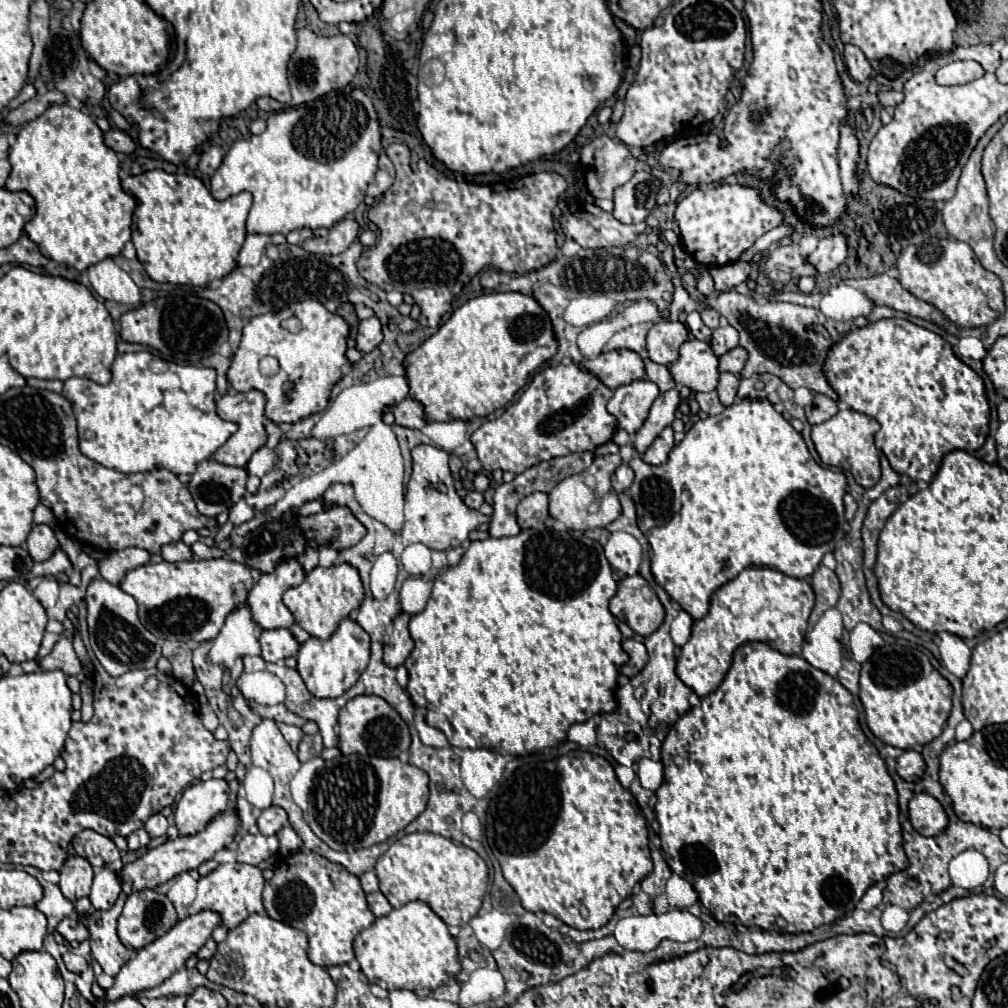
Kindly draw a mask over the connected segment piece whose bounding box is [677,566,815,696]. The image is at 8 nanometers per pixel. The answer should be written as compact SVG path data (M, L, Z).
M745 568L737 578L723 584L711 598L709 614L693 622L689 642L677 660L679 678L695 694L707 696L725 678L733 652L747 642L765 642L783 654L801 654L807 620L815 606L813 588L799 578L791 578L773 568Z

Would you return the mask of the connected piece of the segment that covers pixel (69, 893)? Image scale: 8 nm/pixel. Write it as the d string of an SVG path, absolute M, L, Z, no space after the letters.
M69 856L59 874L61 874L59 888L67 900L75 902L89 894L91 880L93 880L93 868L89 866L85 858Z

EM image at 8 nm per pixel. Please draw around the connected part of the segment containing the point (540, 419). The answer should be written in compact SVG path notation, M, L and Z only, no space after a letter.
M575 362L547 366L547 368L543 368L541 372L537 372L533 376L529 386L525 388L525 392L517 400L517 404L511 404L503 412L503 416L495 418L495 420L487 420L481 428L477 428L471 434L471 442L477 450L479 460L483 462L485 472L489 472L489 474L497 468L521 474L527 468L531 468L531 466L535 466L543 460L551 460L551 458L557 458L557 456L567 456L571 452L595 450L597 446L609 442L613 438L615 430L617 430L615 428L617 420L605 408L611 396L613 396L613 392L593 372L583 370Z

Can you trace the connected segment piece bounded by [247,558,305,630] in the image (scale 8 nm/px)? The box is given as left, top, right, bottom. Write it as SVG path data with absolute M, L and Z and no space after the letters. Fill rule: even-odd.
M295 558L283 560L279 568L271 574L263 574L261 580L249 592L249 608L251 618L261 630L275 630L275 628L291 628L293 614L281 602L285 590L299 586L305 578L301 564Z

